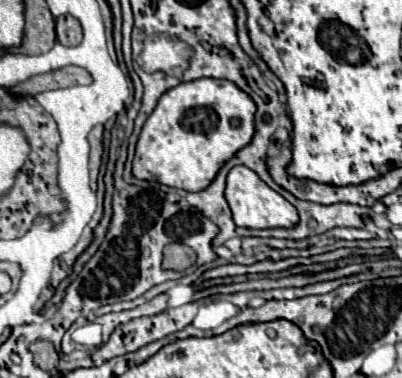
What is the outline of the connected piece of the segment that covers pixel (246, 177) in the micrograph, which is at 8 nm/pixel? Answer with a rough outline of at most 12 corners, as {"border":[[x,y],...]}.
{"border":[[235,165],[225,199],[239,227],[293,227],[297,209]]}

